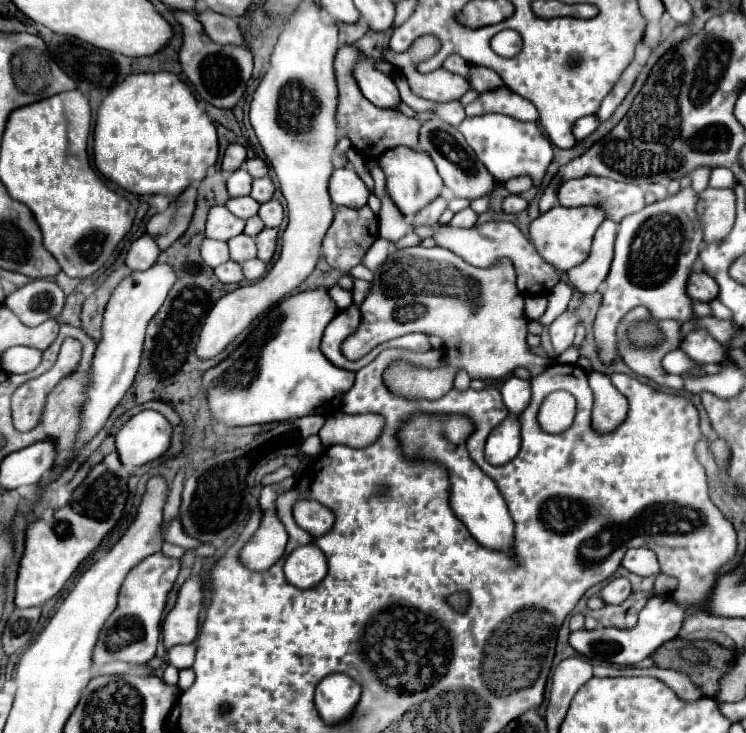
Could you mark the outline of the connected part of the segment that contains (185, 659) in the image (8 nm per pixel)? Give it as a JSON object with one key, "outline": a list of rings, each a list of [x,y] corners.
{"outline":[[[187,643],[187,645],[175,645],[167,651],[167,659],[173,667],[177,669],[187,669],[193,665],[193,657],[195,657],[197,645],[195,643]]]}

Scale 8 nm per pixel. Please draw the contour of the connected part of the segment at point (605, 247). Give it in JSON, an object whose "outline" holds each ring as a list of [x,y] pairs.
{"outline":[[[605,219],[595,233],[593,247],[591,247],[591,253],[589,253],[587,261],[573,267],[567,273],[569,283],[579,293],[583,293],[583,295],[595,293],[597,287],[605,281],[605,277],[609,273],[609,267],[611,267],[611,259],[613,259],[615,235],[617,235],[617,223],[611,221],[611,219]]]}

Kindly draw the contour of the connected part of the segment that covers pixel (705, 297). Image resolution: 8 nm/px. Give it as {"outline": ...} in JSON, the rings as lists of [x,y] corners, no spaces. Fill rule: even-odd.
{"outline":[[[691,273],[689,281],[687,281],[687,295],[695,301],[709,303],[711,299],[717,299],[719,285],[707,273]]]}

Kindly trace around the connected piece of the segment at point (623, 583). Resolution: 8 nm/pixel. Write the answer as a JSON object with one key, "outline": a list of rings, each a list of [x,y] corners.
{"outline":[[[625,577],[609,581],[601,591],[603,601],[609,605],[621,605],[629,595],[631,595],[631,583]]]}

